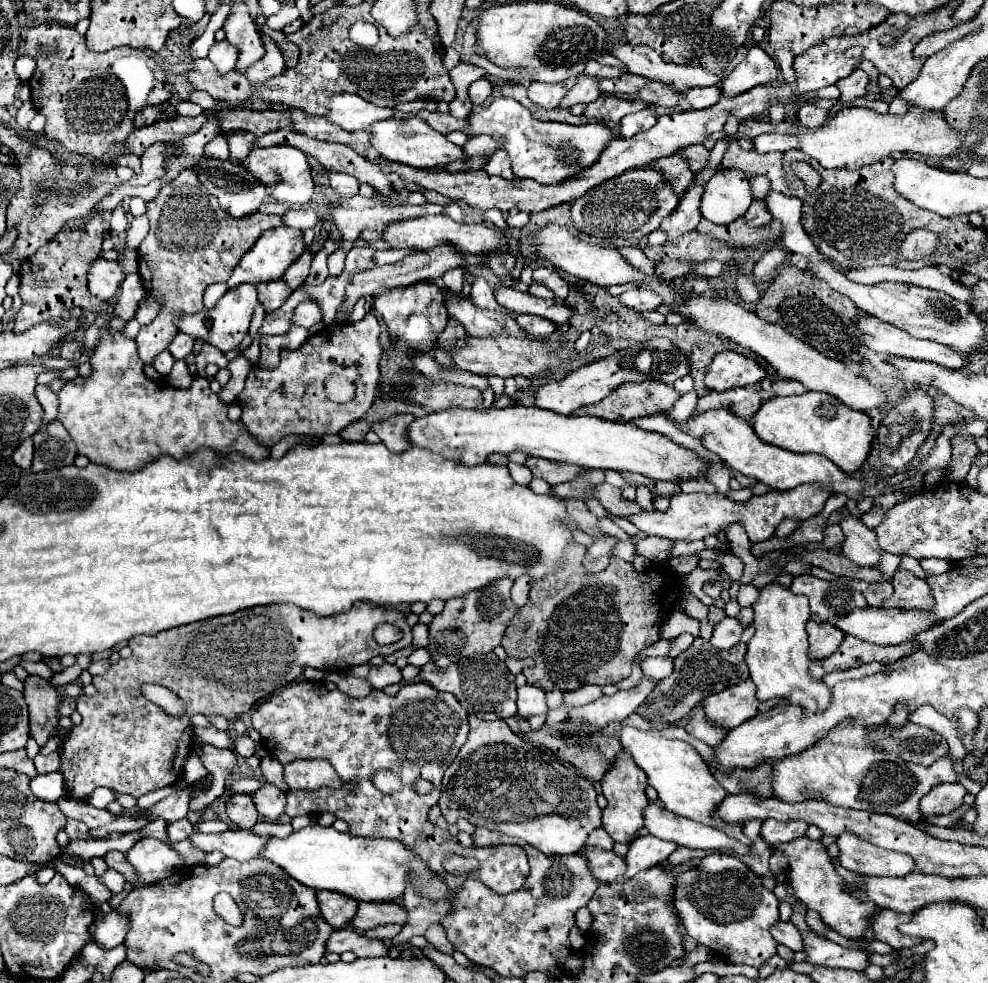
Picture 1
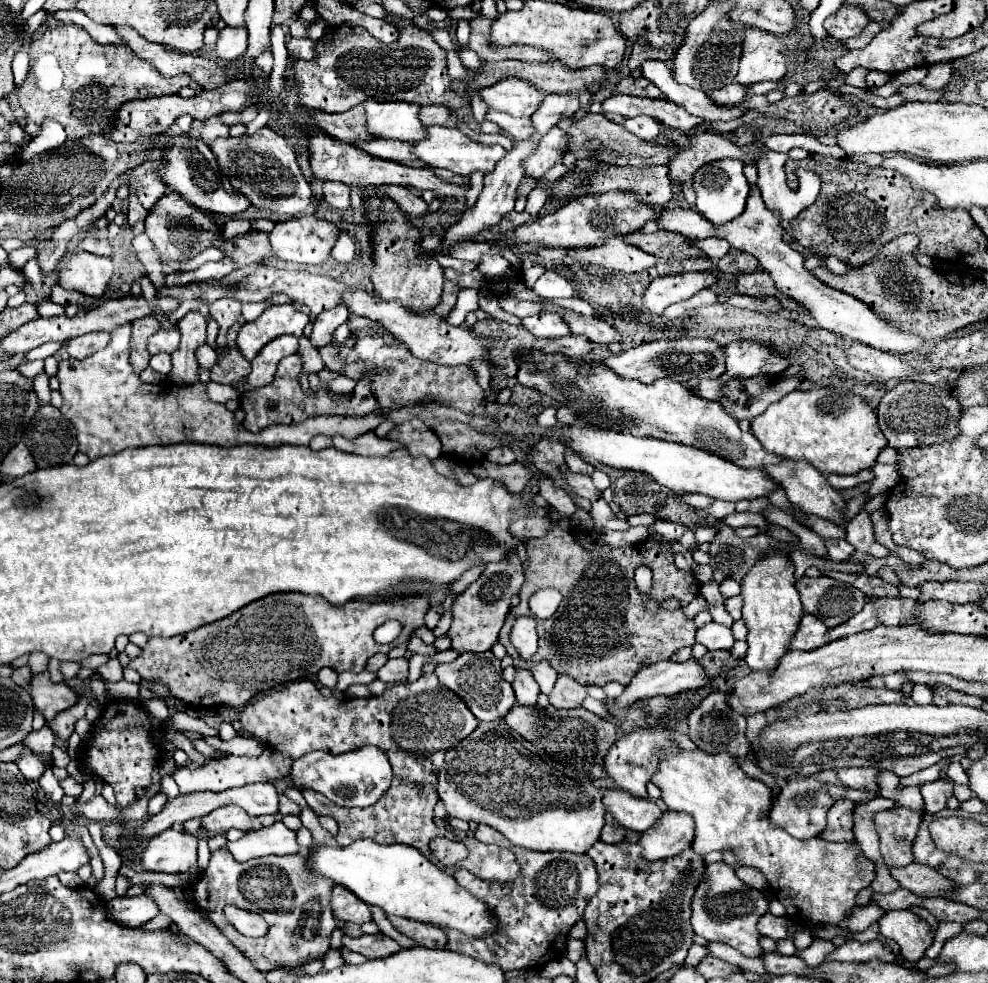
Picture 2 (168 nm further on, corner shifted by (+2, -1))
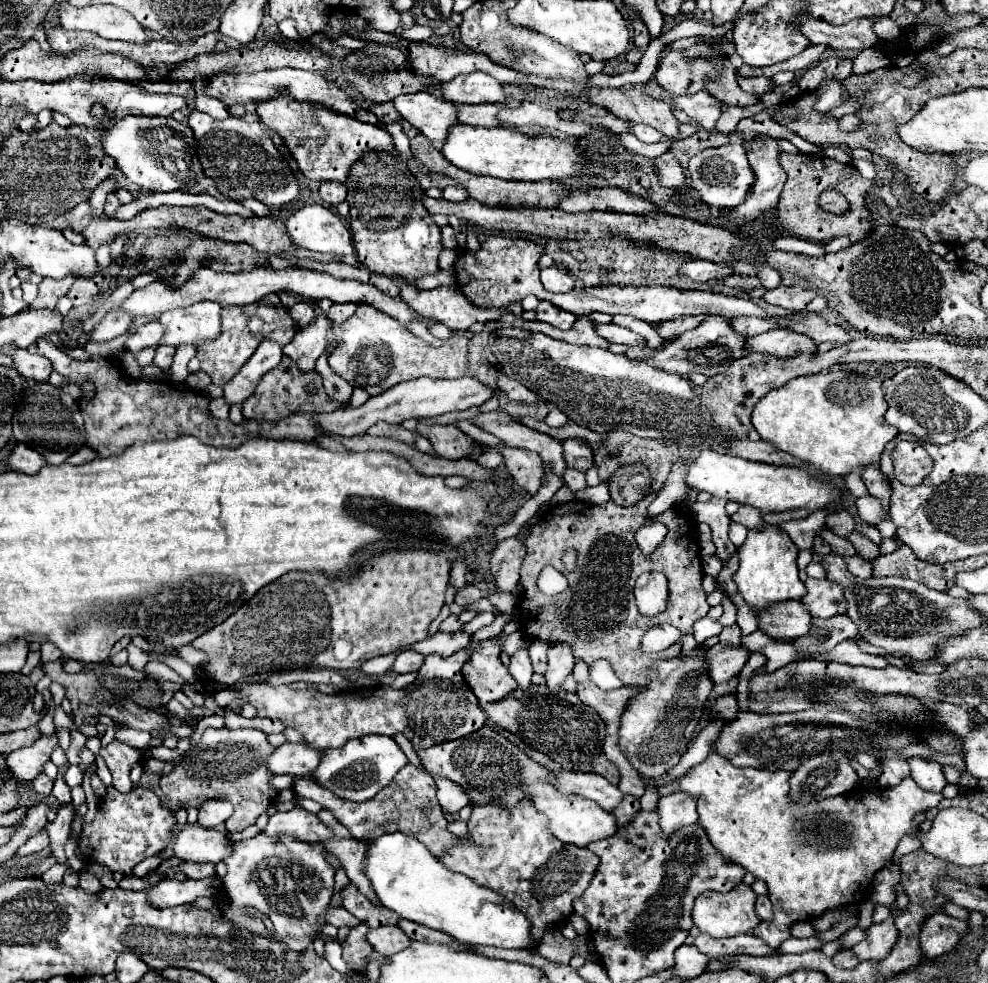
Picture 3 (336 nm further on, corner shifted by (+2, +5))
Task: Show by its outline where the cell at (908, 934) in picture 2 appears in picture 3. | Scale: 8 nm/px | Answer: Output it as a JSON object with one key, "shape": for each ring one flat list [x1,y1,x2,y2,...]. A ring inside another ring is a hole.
{"shape":[[944,912,932,914,922,922,920,950,926,954,926,958,934,960,954,950,966,932,968,932,968,924,964,920,952,918]]}

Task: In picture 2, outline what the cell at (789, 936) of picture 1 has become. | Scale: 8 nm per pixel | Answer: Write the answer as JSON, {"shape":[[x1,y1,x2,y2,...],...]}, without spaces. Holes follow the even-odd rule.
{"shape":[[766,912,758,920,758,932,764,936,770,936,774,940,784,940,784,938,788,938,788,922,786,922,786,918,778,918,778,916,772,916,770,912]]}

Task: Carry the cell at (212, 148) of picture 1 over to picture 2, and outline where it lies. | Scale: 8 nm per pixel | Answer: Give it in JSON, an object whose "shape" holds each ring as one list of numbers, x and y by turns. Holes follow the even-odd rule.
{"shape":[[212,116,212,118,204,120,204,126,202,126,202,130,200,130,200,138,210,144,210,142,216,140,218,136,226,136,228,130,230,130,230,128,228,128,220,118]]}

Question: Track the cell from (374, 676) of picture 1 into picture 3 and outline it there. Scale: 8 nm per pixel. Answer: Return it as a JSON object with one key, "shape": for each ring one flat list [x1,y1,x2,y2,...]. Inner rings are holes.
{"shape":[[400,652,398,656,396,656,396,660,394,660,394,664,392,664,392,670,396,672,396,674,404,674,404,672,414,672,414,670,418,670,420,666,422,666,422,662,424,662,424,656,422,654,418,654,418,652]]}

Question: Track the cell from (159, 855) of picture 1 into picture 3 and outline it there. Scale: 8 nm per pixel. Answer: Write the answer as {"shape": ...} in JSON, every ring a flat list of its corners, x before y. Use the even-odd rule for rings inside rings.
{"shape":[[198,824,180,830,174,846,174,856,182,862,220,862,230,854,230,840,218,830,206,830]]}

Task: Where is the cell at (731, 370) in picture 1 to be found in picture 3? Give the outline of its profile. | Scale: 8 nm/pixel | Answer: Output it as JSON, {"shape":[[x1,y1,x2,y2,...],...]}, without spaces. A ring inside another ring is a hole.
{"shape":[[768,330,764,334,750,336,746,340,744,352,770,354,776,358,792,358,792,354,810,354,816,352,816,342,804,334,796,334,792,330]]}

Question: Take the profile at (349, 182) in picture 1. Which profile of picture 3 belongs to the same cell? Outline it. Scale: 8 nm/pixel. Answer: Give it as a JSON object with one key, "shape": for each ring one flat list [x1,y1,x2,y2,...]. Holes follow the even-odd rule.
{"shape":[[320,182,320,196,324,202,338,206,346,198,346,184,342,182]]}

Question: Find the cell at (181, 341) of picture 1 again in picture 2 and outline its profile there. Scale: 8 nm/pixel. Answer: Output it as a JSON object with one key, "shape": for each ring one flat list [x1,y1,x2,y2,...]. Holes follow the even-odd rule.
{"shape":[[170,328,170,330,158,330,156,334,152,334,148,338,148,352,154,356,158,352,168,352,172,354,174,350,178,350,180,344,180,332,178,328]]}

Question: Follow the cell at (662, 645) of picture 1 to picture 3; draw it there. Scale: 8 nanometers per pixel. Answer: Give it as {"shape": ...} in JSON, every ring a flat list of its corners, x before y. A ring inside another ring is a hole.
{"shape":[[602,660,594,662,594,666,590,670,590,680,598,688,602,688,602,690,614,690,614,688,620,688,622,686,622,682,618,680,618,676,610,668,610,664,608,662,602,662]]}

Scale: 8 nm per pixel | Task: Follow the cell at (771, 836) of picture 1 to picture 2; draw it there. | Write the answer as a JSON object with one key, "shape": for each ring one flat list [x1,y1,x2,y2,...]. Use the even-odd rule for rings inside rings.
{"shape":[[814,776,800,778,800,780,790,780,780,790,780,796,776,798,776,802,772,806,772,812,770,812,770,820,772,820,772,824,784,828,794,838,814,838,824,830,826,814,828,814,832,804,834,804,834,798,828,794,828,784,826,782,820,782]]}

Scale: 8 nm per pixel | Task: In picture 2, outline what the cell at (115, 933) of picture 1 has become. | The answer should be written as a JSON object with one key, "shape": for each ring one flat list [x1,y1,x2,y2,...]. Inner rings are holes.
{"shape":[[140,894,140,896,120,896,108,902,108,914,118,924,126,928,138,928,146,922,150,922,158,914,158,904,152,896]]}

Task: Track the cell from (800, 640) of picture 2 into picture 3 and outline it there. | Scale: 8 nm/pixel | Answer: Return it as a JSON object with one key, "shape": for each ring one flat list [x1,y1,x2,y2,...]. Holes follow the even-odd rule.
{"shape":[[802,602,774,604,758,614,758,628,774,640,798,640,810,632,812,616]]}

